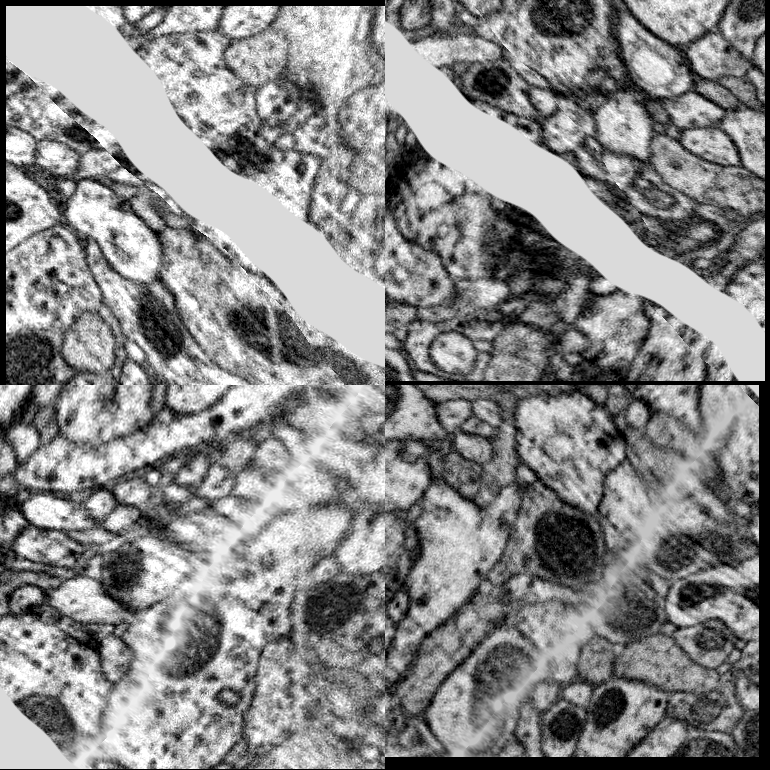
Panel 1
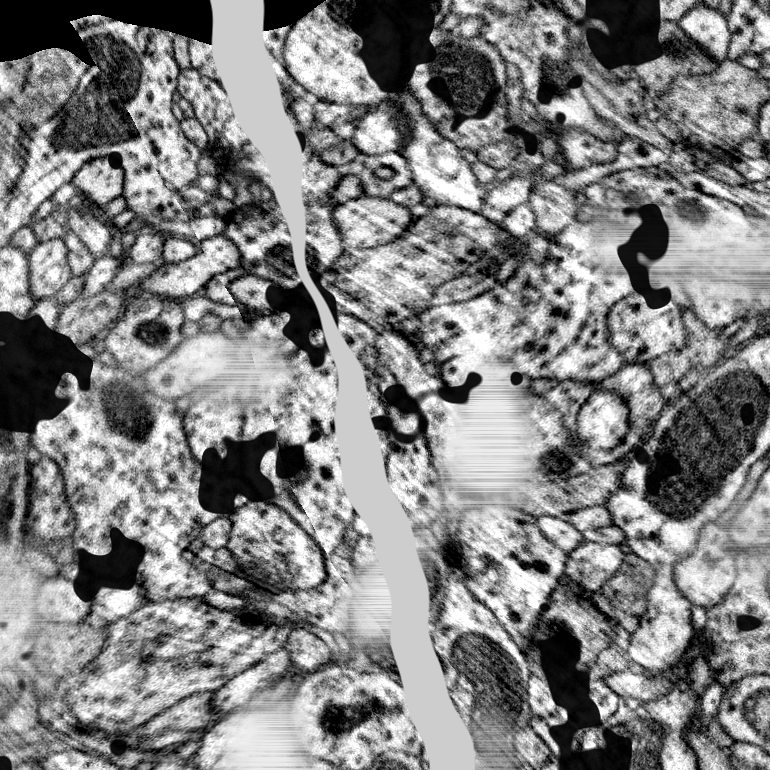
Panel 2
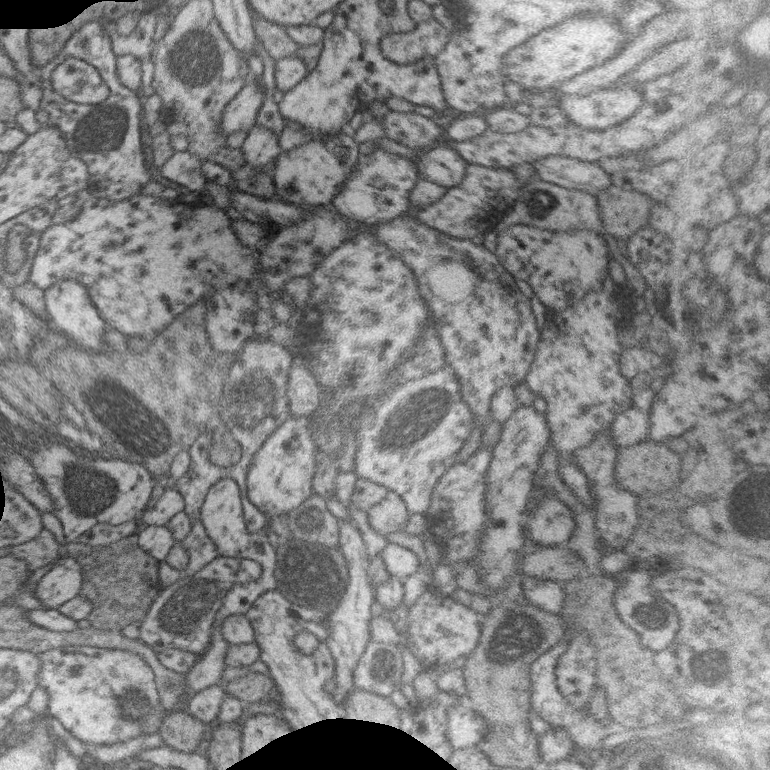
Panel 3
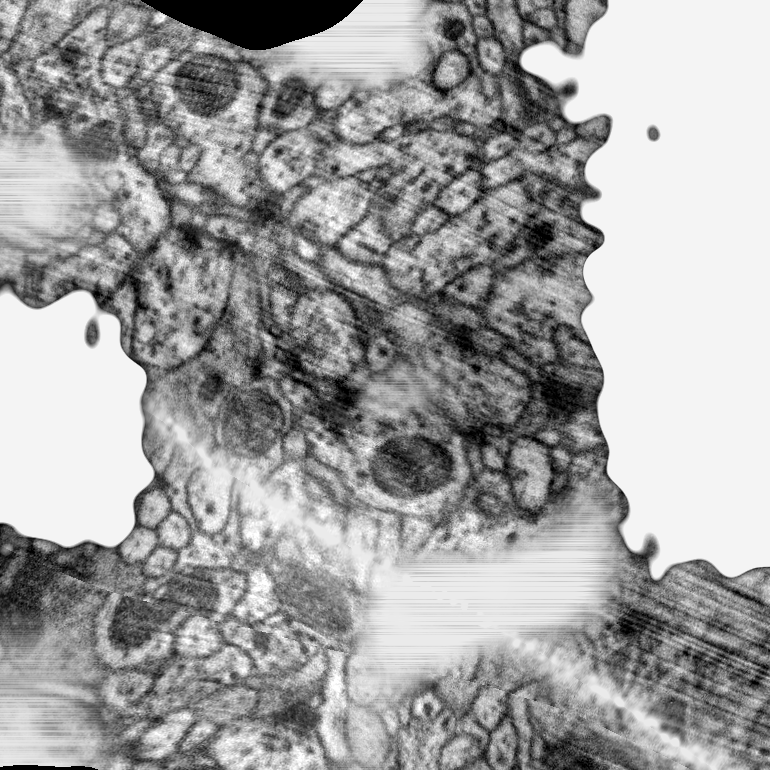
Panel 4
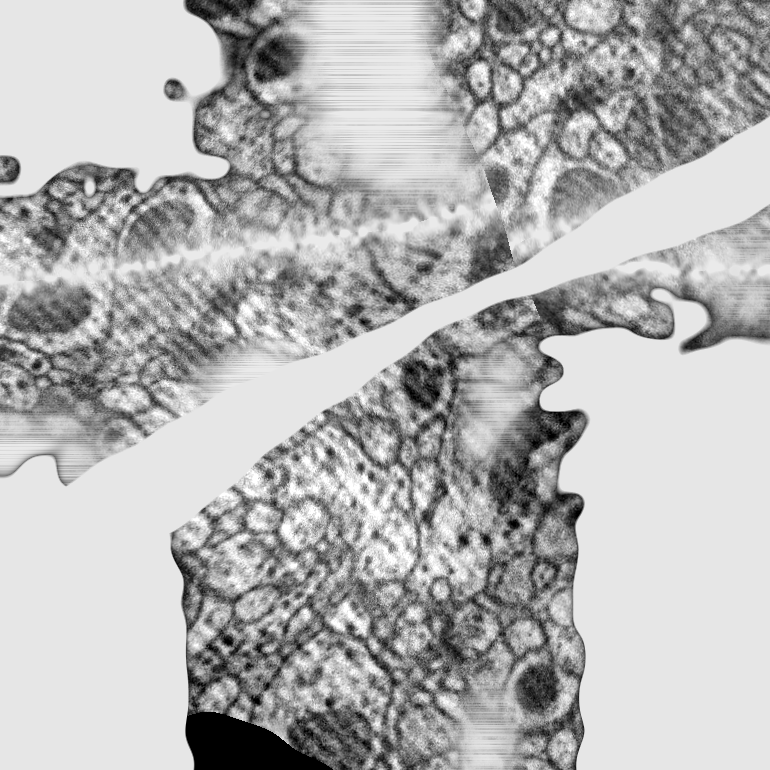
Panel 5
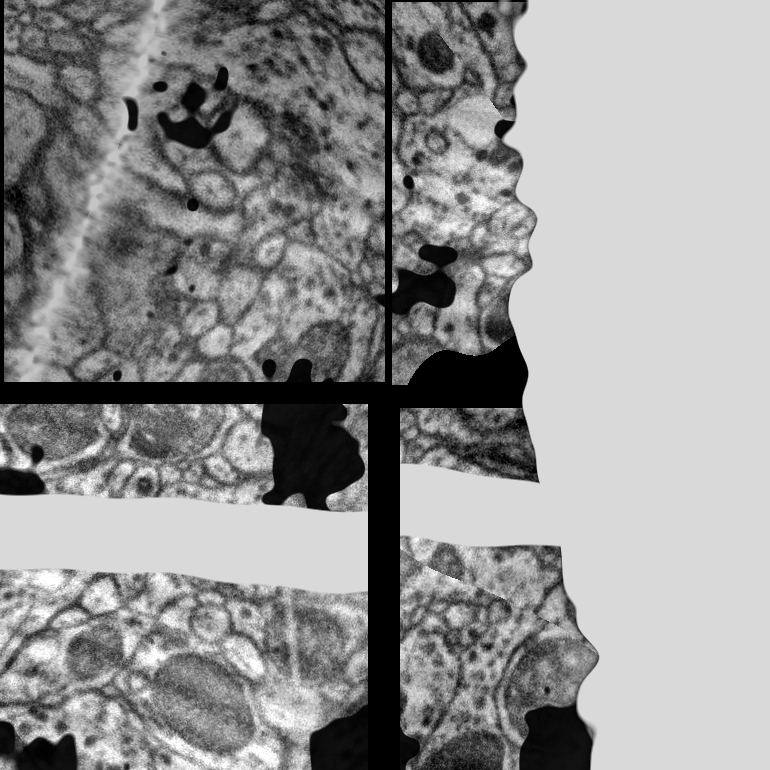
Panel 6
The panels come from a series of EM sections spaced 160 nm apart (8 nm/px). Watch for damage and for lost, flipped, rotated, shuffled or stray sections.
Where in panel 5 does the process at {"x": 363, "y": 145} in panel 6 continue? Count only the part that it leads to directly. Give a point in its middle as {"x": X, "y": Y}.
{"x": 377, "y": 514}

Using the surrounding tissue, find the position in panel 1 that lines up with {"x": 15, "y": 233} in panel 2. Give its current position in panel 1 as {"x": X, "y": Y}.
{"x": 297, "y": 431}

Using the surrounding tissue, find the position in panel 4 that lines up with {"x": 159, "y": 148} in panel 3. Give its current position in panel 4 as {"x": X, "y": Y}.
{"x": 168, "y": 166}

